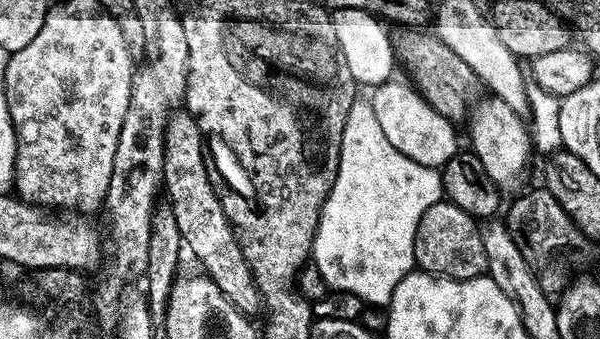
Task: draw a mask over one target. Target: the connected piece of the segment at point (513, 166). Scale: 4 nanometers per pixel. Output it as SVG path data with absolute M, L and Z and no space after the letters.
M484 97L472 108L470 122L467 124L468 135L472 138L472 154L478 157L478 161L482 161L482 165L486 165L490 181L494 181L501 189L514 186L523 177L528 167L528 154L534 151L529 128L525 120L524 123L520 120L520 115L521 112L506 101Z

